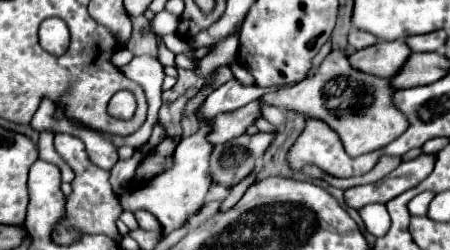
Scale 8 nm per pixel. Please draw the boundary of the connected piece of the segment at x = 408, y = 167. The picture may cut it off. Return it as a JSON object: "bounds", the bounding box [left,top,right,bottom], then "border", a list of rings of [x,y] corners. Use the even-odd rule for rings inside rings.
{"bounds":[344,154,434,210],"border":[[[420,154],[414,160],[402,162],[396,170],[392,170],[380,182],[348,188],[344,192],[346,204],[356,208],[356,210],[364,208],[366,204],[374,204],[374,202],[384,204],[384,202],[392,200],[394,196],[410,190],[412,186],[418,186],[418,182],[422,182],[430,174],[432,168],[434,168],[434,156],[432,154]]]}

